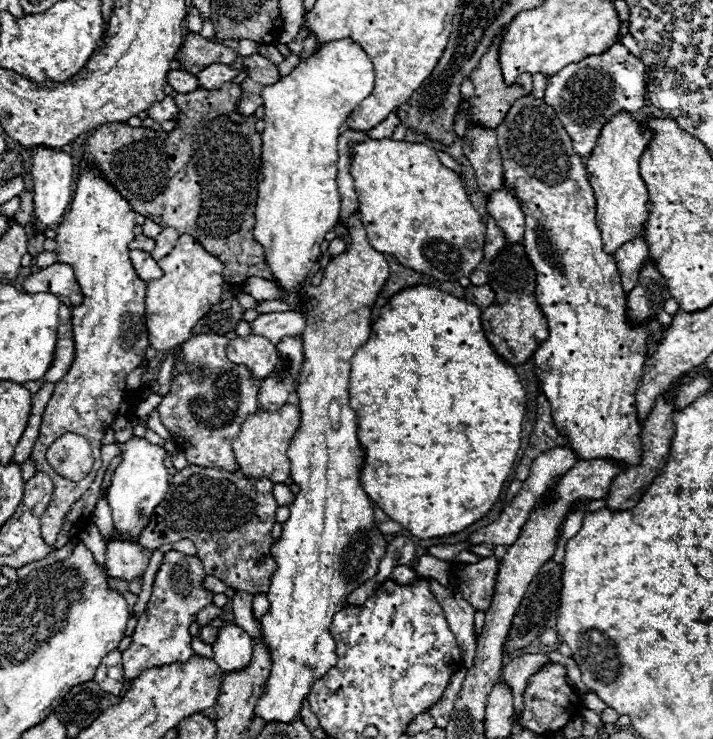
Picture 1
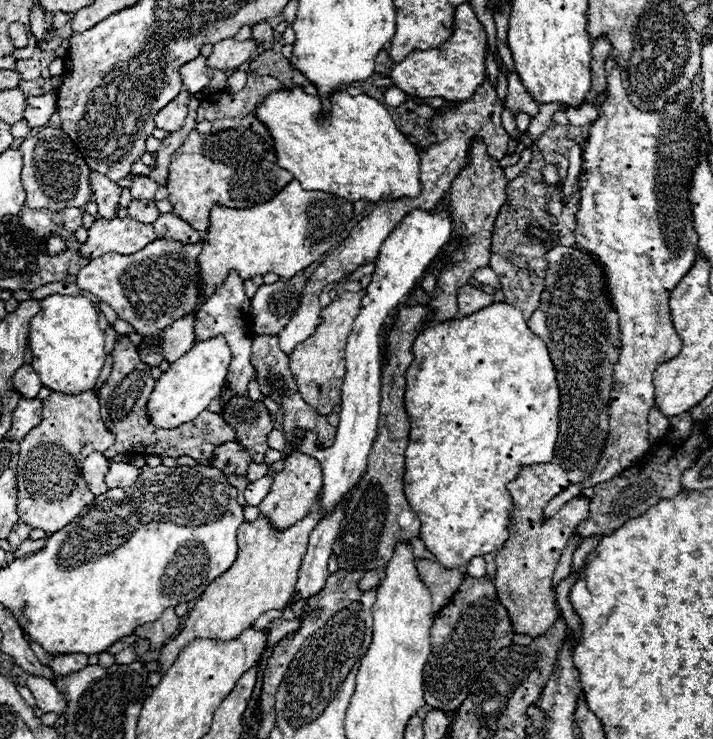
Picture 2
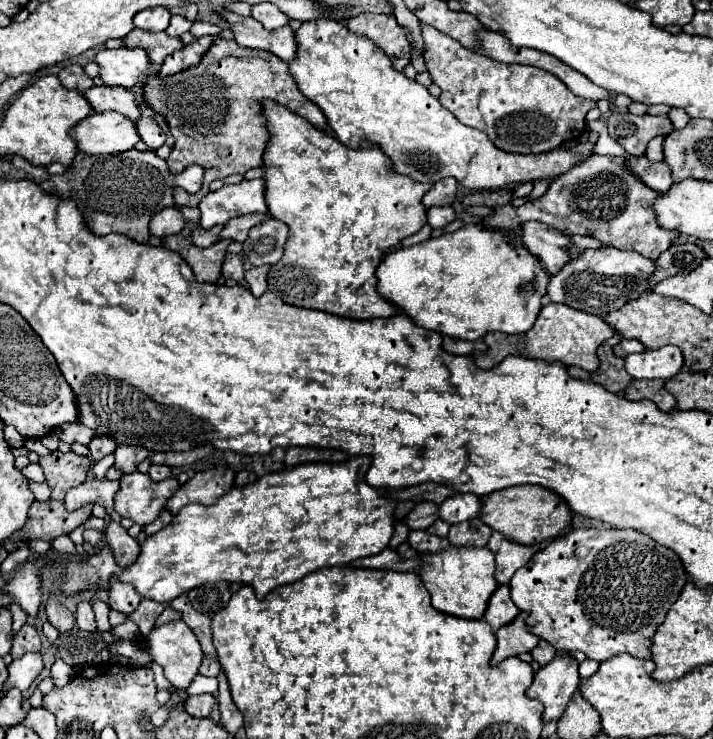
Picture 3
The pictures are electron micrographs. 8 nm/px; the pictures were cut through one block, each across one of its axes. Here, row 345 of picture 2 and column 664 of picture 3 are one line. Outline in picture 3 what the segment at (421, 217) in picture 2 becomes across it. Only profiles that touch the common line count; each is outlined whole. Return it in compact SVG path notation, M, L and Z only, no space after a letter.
M662 346L658 350L644 350L626 358L626 370L632 378L660 378L668 380L682 368L682 352L678 346Z

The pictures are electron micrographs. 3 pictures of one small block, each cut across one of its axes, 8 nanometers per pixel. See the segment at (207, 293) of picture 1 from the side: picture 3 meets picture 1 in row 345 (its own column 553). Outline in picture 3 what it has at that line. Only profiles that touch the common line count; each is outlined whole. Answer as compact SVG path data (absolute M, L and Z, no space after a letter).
M322 18L322 20L304 22L300 30L296 30L296 42L298 42L298 54L296 60L290 64L290 74L294 76L300 92L316 106L320 106L320 110L326 114L328 126L332 128L336 138L348 148L360 148L364 142L380 146L384 154L390 158L394 170L412 176L418 182L434 184L446 176L454 176L468 190L496 190L524 182L538 182L538 180L552 182L588 158L588 154L578 154L566 148L558 148L536 156L508 154L496 148L488 140L488 134L460 124L460 120L456 120L452 112L448 112L438 102L438 98L434 98L428 92L428 88L408 78L406 74L394 70L390 58L378 46L374 46L372 40L348 32L346 24L338 20Z

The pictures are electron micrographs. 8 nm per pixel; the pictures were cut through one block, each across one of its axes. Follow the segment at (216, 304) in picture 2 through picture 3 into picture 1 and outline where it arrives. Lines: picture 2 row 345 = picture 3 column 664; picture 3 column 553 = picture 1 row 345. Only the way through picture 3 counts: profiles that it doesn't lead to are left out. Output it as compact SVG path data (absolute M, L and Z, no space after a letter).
M192 336L178 348L178 360L172 370L172 388L158 404L162 424L170 430L178 450L194 466L220 468L236 472L238 464L232 442L242 422L258 410L258 388L262 380L250 380L250 370L238 366L226 356L226 336Z

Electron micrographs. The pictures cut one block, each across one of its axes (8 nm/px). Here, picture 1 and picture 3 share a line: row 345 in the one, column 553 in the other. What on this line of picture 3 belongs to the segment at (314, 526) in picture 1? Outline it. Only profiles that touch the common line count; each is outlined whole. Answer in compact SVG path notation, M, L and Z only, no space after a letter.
M546 304L538 318L536 324L526 332L526 334L486 334L482 340L486 342L488 350L486 352L474 352L474 364L478 368L492 368L498 362L502 362L510 354L526 354L528 358L534 360L544 360L544 362L562 362L566 366L580 366L588 372L594 372L598 368L598 358L596 358L596 348L614 336L614 328L606 324L600 316L592 316L580 310L566 308L564 304Z

